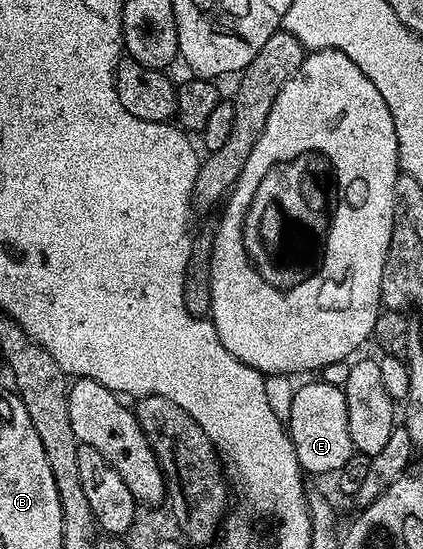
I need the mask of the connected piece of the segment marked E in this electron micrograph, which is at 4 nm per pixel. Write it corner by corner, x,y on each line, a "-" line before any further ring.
314,380
303,385
293,396
287,414
287,429
296,458
304,473
340,473
355,452
346,418
346,400
342,387

